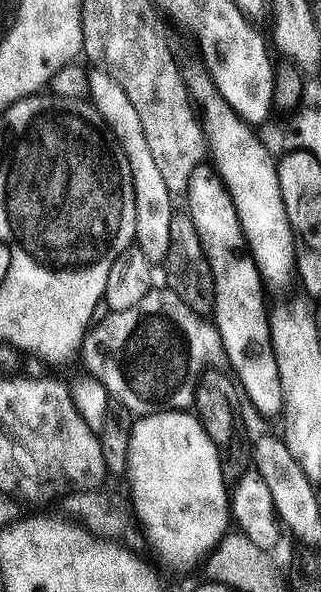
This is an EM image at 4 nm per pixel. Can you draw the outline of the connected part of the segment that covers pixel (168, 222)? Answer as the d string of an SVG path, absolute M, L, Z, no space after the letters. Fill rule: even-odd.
M114 82L109 87L107 102L99 102L97 109L110 129L117 135L116 144L125 151L131 165L137 201L137 245L145 260L151 266L159 267L166 260L171 243L172 219L175 212L171 191L147 139L143 119L135 107L136 102L125 85Z

